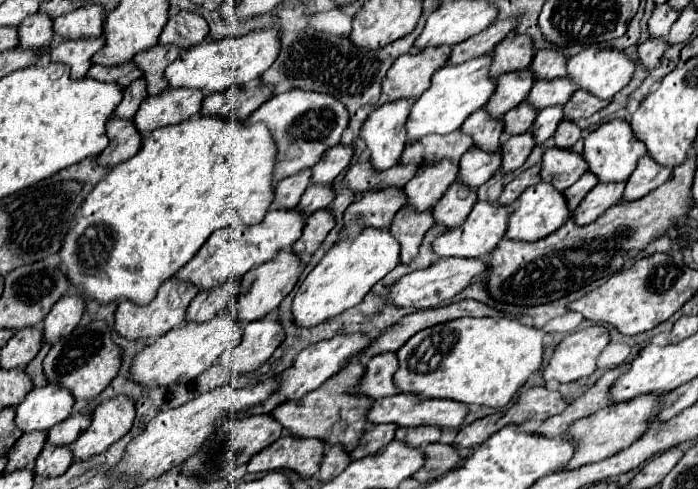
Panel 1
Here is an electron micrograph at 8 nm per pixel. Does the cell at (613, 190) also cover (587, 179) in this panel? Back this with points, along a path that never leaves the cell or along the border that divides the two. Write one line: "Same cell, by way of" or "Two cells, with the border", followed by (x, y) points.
Two cells, with the border (570, 211), (574, 211), (574, 209), (578, 207), (578, 205), (582, 202), (582, 199), (584, 199), (584, 197), (586, 197), (586, 195), (597, 184)

